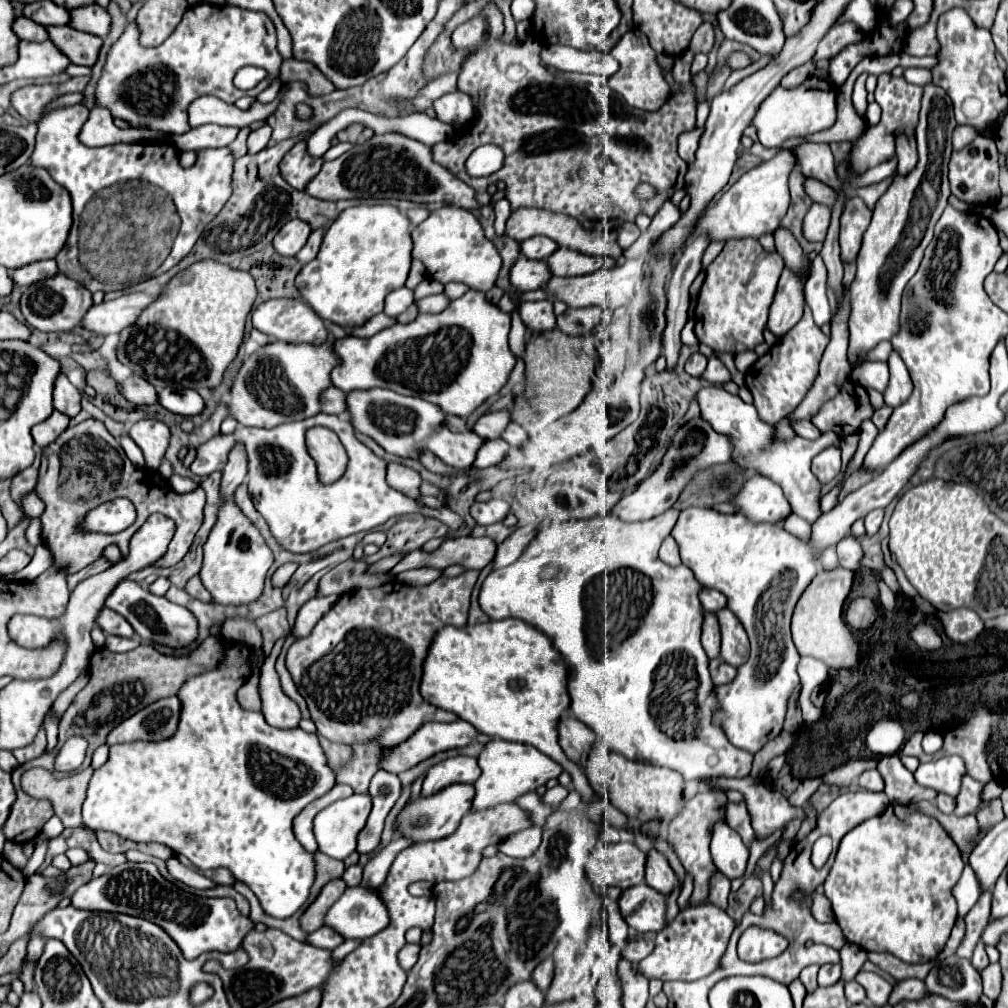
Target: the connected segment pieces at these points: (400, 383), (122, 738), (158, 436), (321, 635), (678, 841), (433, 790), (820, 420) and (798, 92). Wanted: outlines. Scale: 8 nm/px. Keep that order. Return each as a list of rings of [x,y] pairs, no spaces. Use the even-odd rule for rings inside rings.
[[[469,290],[465,296],[453,300],[439,314],[419,314],[413,322],[393,326],[377,332],[371,338],[355,338],[345,336],[333,342],[333,352],[341,358],[341,362],[333,368],[331,380],[343,392],[351,392],[355,388],[389,388],[393,392],[405,396],[419,396],[427,402],[441,406],[447,414],[469,416],[473,414],[487,398],[495,396],[509,380],[509,374],[515,366],[515,356],[509,350],[509,330],[511,330],[511,314],[503,312],[497,304],[485,298],[485,292]]]
[[[177,696],[161,698],[131,718],[123,720],[113,732],[107,736],[107,744],[121,744],[133,740],[163,740],[173,736],[173,728],[177,726],[181,716],[181,700]]]
[[[141,420],[131,426],[129,436],[143,450],[147,466],[157,470],[165,456],[165,450],[169,448],[169,438],[171,438],[169,426],[159,420]]]
[[[467,570],[454,578],[441,576],[425,588],[409,588],[401,582],[389,582],[381,588],[359,588],[341,594],[333,608],[315,624],[313,632],[307,638],[295,640],[287,652],[287,670],[291,672],[299,694],[305,698],[311,720],[315,722],[319,734],[345,746],[375,742],[381,756],[385,756],[387,750],[393,750],[393,746],[405,742],[425,722],[457,720],[453,712],[425,702],[421,698],[419,684],[423,662],[429,654],[435,634],[443,626],[467,626],[471,592],[477,578],[479,570]]]
[[[699,792],[695,798],[687,800],[685,808],[677,814],[677,818],[673,818],[673,822],[669,824],[669,842],[673,844],[681,864],[685,866],[685,870],[689,874],[693,874],[695,878],[695,890],[693,890],[693,904],[699,904],[707,898],[707,890],[709,890],[709,878],[715,872],[715,864],[711,860],[709,854],[709,840],[711,840],[711,828],[713,824],[723,818],[723,804],[727,802],[725,794],[721,792]]]
[[[471,756],[447,758],[427,772],[421,796],[433,796],[451,784],[475,784],[479,776],[481,768],[477,764],[477,758]]]
[[[847,380],[841,392],[829,400],[811,422],[821,430],[835,430],[841,438],[855,434],[865,418],[873,416],[873,408],[869,404],[869,396],[865,388]]]
[[[811,76],[795,90],[785,90],[783,86],[777,86],[761,104],[759,112],[753,118],[753,124],[757,126],[757,136],[763,146],[779,148],[789,138],[805,138],[819,130],[831,128],[835,120],[837,120],[837,90],[827,80]]]

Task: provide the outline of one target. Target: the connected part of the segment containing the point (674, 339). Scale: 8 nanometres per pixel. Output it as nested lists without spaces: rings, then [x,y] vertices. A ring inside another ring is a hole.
[[[697,236],[685,246],[681,258],[677,260],[667,286],[667,326],[663,334],[663,348],[667,356],[667,370],[677,368],[681,350],[681,330],[687,322],[689,310],[689,286],[701,270],[701,254],[707,248],[707,238]]]

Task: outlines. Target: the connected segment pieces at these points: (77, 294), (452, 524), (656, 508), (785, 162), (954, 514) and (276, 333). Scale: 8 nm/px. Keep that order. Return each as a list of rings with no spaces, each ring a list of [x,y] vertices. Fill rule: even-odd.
[[[57,274],[55,278],[31,284],[23,296],[21,296],[21,312],[27,320],[27,324],[35,330],[43,332],[71,332],[75,326],[79,326],[85,318],[85,312],[93,306],[91,292],[81,286],[75,280],[69,280],[63,274]]]
[[[317,414],[313,418],[307,418],[307,420],[301,420],[301,422],[289,422],[289,424],[281,424],[281,426],[275,426],[271,430],[267,428],[247,428],[247,426],[237,426],[237,430],[229,436],[221,434],[221,436],[215,436],[211,438],[209,442],[205,442],[203,446],[197,448],[197,458],[195,462],[191,464],[191,472],[195,476],[201,476],[201,478],[207,478],[211,472],[215,470],[223,470],[225,468],[225,462],[227,462],[227,454],[229,450],[235,446],[235,442],[245,442],[247,444],[247,454],[249,454],[249,474],[247,474],[247,484],[249,484],[249,494],[253,496],[253,502],[255,502],[255,508],[261,512],[261,516],[267,520],[267,524],[271,526],[271,534],[275,536],[275,540],[285,546],[287,550],[291,552],[315,552],[319,550],[321,546],[333,542],[333,540],[339,540],[339,538],[345,538],[345,536],[351,536],[355,532],[369,532],[381,524],[385,524],[389,518],[393,516],[401,516],[401,514],[411,514],[411,512],[421,512],[421,514],[427,514],[427,516],[433,516],[433,518],[439,518],[441,522],[445,522],[451,530],[459,530],[465,526],[465,520],[451,508],[441,508],[441,510],[433,510],[433,508],[423,508],[419,506],[413,498],[393,490],[389,484],[387,484],[387,462],[377,458],[365,444],[361,444],[359,440],[355,440],[355,432],[353,432],[353,426],[349,420],[345,418],[339,418],[339,416],[331,416],[331,414]],[[313,426],[325,426],[329,430],[333,430],[339,440],[343,442],[343,446],[347,448],[349,452],[349,468],[345,472],[345,476],[335,484],[335,486],[323,486],[317,478],[317,472],[315,472],[315,462],[313,458],[309,456],[307,452],[307,446],[305,446],[305,432]]]
[[[703,418],[689,420],[687,424],[679,426],[675,430],[675,434],[669,438],[667,450],[665,450],[659,466],[645,480],[641,480],[631,494],[625,494],[621,498],[621,502],[615,506],[613,514],[617,514],[625,522],[645,520],[645,518],[663,514],[677,502],[679,494],[701,470],[715,466],[715,464],[731,462],[731,454],[733,454],[733,440],[729,436],[717,434],[713,430],[713,426],[709,426],[709,422],[705,422]]]
[[[781,150],[775,158],[751,168],[713,206],[705,210],[695,224],[693,236],[705,234],[709,242],[727,242],[731,238],[759,238],[763,234],[773,234],[789,208],[787,176],[793,168],[795,158],[789,150]]]
[[[931,478],[907,490],[897,502],[895,512],[889,520],[889,528],[891,528],[889,550],[895,554],[895,560],[903,568],[907,580],[937,610],[949,612],[963,606],[979,610],[981,602],[977,596],[977,584],[979,584],[979,574],[985,566],[985,558],[989,554],[989,544],[993,538],[993,532],[991,532],[993,518],[995,518],[993,512],[973,488],[961,486],[959,482],[945,482],[939,478]]]
[[[267,300],[255,306],[253,326],[279,342],[321,344],[327,340],[323,320],[299,300]]]

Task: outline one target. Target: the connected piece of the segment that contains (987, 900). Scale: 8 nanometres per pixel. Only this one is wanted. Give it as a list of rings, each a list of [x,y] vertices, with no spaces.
[[[983,892],[981,898],[977,900],[977,904],[971,908],[971,912],[964,918],[966,932],[961,946],[957,948],[957,956],[972,957],[975,942],[980,940],[989,923],[989,916],[991,916],[991,892]]]

